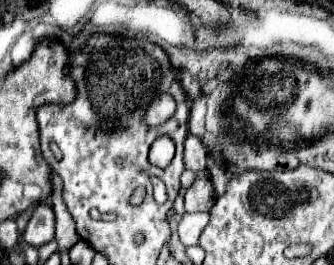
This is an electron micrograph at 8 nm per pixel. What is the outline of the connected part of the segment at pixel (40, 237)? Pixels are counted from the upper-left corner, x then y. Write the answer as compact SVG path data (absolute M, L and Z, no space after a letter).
M41 202L23 232L23 240L27 244L39 248L39 246L51 242L53 236L55 236L55 214L53 214L51 206Z

